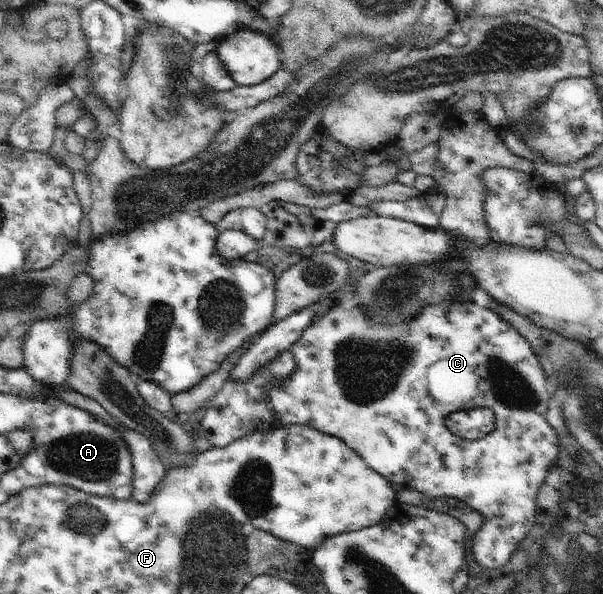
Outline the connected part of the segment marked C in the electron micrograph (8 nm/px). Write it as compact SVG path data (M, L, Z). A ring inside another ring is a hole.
M472 301L465 303L438 303L421 308L409 323L398 323L387 325L384 323L372 324L371 316L361 306L356 308L343 307L340 305L328 308L322 317L312 323L302 333L300 340L297 340L290 348L294 355L297 368L289 379L282 385L269 387L267 396L264 399L270 400L271 407L274 407L276 423L282 426L308 425L316 430L326 432L327 435L337 436L342 439L355 453L359 454L367 462L368 466L382 475L392 485L403 488L418 490L432 499L435 498L458 498L468 503L482 516L481 528L474 536L474 558L484 568L498 568L510 560L514 548L518 542L530 532L534 524L534 512L536 512L536 499L541 484L545 481L548 464L554 462L557 466L559 453L559 440L555 429L546 420L546 411L551 407L552 393L551 384L546 371L541 365L536 353L532 350L530 343L522 337L516 328L502 319L498 313L491 309L480 307ZM480 407L488 407L495 410L497 427L488 436L477 441L467 441L451 433L445 425L445 418L452 413L469 411Z

